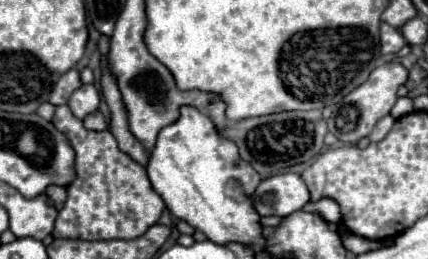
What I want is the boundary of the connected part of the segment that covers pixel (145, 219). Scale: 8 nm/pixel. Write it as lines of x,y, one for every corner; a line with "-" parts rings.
61,105
55,109
53,125
67,137
75,151
75,181
67,185
67,201
63,209
59,211
59,217
55,221
53,237
67,237
67,239
135,239
141,237
151,225
155,225
161,217
161,211
165,209
163,199
153,191
145,167
141,167
137,161
129,159
119,147
117,139
111,131
89,131
85,129
83,121
77,119
67,105

